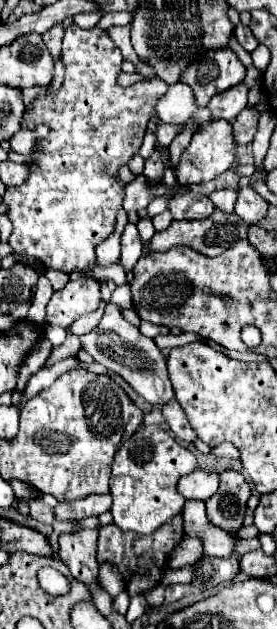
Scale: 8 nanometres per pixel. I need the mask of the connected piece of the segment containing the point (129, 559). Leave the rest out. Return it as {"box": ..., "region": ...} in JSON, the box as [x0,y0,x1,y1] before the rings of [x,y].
{"box":[97,514,185,598],"region":[[[181,514],[173,516],[167,524],[163,524],[163,528],[157,528],[151,536],[123,532],[115,524],[101,526],[99,528],[99,544],[97,544],[97,562],[99,564],[111,562],[113,566],[117,566],[125,580],[125,590],[127,590],[129,598],[141,596],[141,594],[151,592],[159,584],[161,574],[163,574],[171,554],[175,552],[175,548],[181,544],[183,536],[185,536],[185,532],[183,532],[183,516]]]}

